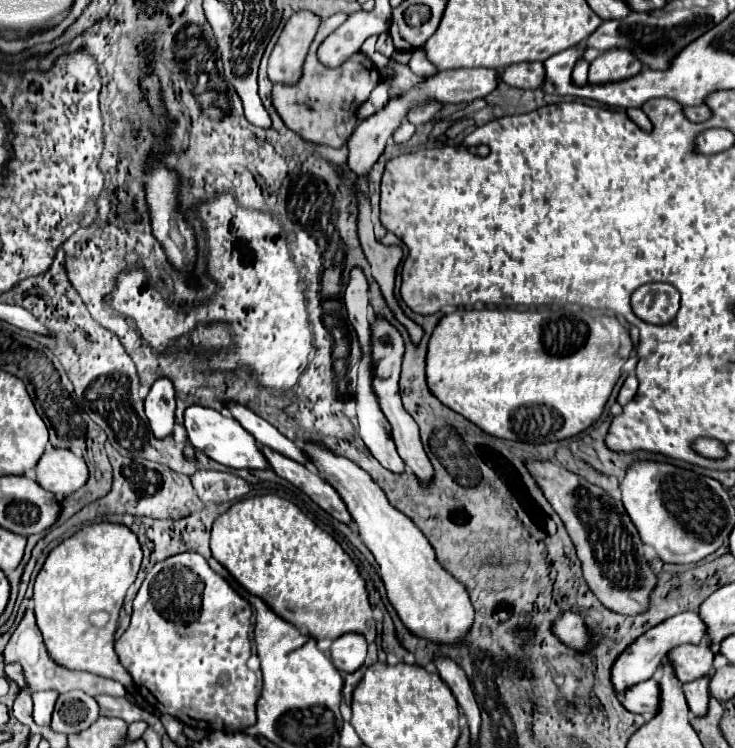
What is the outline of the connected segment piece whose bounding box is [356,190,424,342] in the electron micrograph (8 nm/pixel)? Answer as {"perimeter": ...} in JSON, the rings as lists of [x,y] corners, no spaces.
{"perimeter":[[[356,190],[356,196],[358,196],[358,238],[360,238],[360,246],[366,254],[366,260],[372,266],[372,276],[380,284],[382,294],[384,294],[386,302],[390,304],[390,310],[394,312],[396,320],[400,324],[404,324],[410,332],[410,338],[414,342],[418,342],[424,334],[422,328],[404,316],[404,312],[400,310],[400,306],[396,304],[394,294],[392,294],[394,280],[396,280],[396,266],[402,260],[402,248],[400,246],[384,246],[374,238],[372,220],[370,220],[370,212],[372,212],[370,198],[368,198],[368,194],[364,194],[360,190]]]}

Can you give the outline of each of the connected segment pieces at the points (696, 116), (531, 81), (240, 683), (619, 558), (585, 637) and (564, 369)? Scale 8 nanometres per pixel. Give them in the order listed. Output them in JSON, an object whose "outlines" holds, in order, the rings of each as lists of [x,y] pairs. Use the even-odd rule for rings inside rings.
{"outlines":[[[[706,106],[684,108],[684,112],[686,112],[686,116],[688,116],[692,122],[706,122],[706,120],[710,120],[710,116],[712,116],[710,108],[706,108]]],[[[522,62],[522,64],[512,64],[510,68],[500,74],[500,80],[516,86],[516,88],[526,88],[526,90],[536,90],[542,86],[542,80],[546,78],[546,70],[542,62]]],[[[182,552],[176,556],[166,558],[164,562],[158,562],[152,570],[148,570],[146,580],[142,582],[136,598],[134,598],[134,612],[132,612],[132,620],[130,626],[124,630],[124,634],[116,640],[116,654],[120,656],[120,664],[126,668],[126,672],[132,676],[132,682],[136,684],[138,692],[142,694],[144,700],[148,700],[158,712],[162,714],[170,714],[174,718],[178,718],[180,722],[184,722],[186,726],[200,728],[200,730],[224,730],[224,732],[246,732],[246,728],[252,728],[256,724],[256,700],[258,700],[258,678],[254,672],[250,672],[246,668],[246,660],[250,658],[250,642],[248,642],[248,628],[250,628],[250,616],[252,616],[252,606],[238,596],[238,592],[220,576],[216,574],[206,558],[198,552]],[[180,618],[194,618],[192,622],[184,624]]],[[[528,460],[526,466],[566,524],[566,530],[576,546],[576,554],[582,560],[584,580],[596,598],[618,614],[634,616],[644,612],[648,608],[648,594],[656,586],[656,574],[644,558],[642,540],[622,502],[554,462]]],[[[566,612],[558,618],[558,622],[554,624],[554,634],[564,644],[568,644],[570,648],[578,648],[578,650],[586,648],[586,644],[590,640],[590,634],[586,632],[582,618],[574,612]]],[[[566,304],[546,310],[456,310],[434,328],[426,354],[430,392],[486,434],[530,444],[560,442],[594,424],[620,378],[620,368],[632,350],[630,334],[610,316],[588,316],[584,308]]]]}

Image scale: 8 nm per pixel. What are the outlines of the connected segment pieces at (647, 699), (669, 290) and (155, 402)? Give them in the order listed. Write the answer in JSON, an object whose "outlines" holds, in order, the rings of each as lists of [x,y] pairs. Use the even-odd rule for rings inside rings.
{"outlines":[[[[650,678],[646,682],[640,682],[640,684],[632,686],[632,688],[628,688],[624,698],[622,698],[622,704],[630,712],[654,716],[656,710],[658,710],[658,696],[660,696],[658,682]]],[[[644,284],[632,294],[632,312],[650,324],[668,324],[680,308],[680,294],[672,284]]],[[[160,378],[152,384],[146,396],[146,416],[150,420],[150,428],[158,440],[166,438],[174,430],[174,386],[168,378]]]]}

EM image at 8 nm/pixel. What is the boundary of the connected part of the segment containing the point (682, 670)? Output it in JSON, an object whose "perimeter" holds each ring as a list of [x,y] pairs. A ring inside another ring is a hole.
{"perimeter":[[[682,644],[682,648],[672,648],[668,654],[680,682],[692,682],[714,674],[716,652],[706,644]]]}

